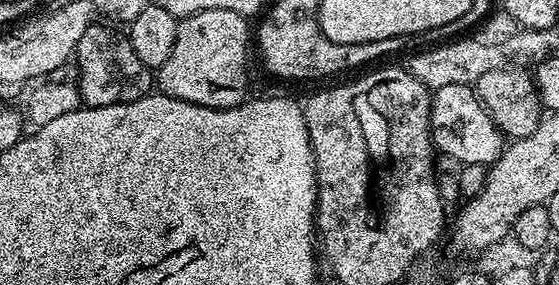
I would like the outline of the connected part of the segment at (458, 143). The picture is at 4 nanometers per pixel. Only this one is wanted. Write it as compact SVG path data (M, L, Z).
M441 85L431 97L431 141L440 156L448 155L459 165L481 163L490 165L501 157L505 136L489 113L479 104L471 85Z

